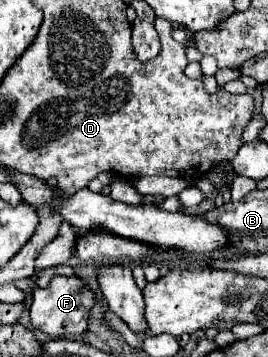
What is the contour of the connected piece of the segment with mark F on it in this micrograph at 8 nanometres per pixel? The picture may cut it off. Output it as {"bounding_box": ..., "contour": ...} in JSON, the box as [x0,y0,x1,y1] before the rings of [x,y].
{"bounding_box":[30,275,98,339],"contour":[[[54,275],[46,289],[40,289],[40,287],[34,289],[34,303],[30,307],[30,319],[32,319],[32,325],[40,329],[42,333],[48,333],[50,337],[66,339],[66,337],[74,337],[86,331],[90,311],[96,303],[98,303],[96,293],[90,291],[80,277]]]}

